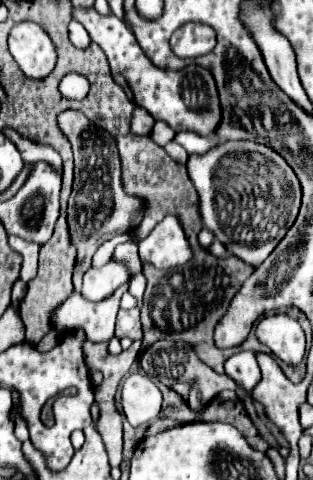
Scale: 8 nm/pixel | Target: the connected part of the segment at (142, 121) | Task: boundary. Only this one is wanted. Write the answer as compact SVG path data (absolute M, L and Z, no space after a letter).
M144 108L142 110L136 110L132 114L132 132L134 134L148 136L152 132L152 126L154 126L154 118Z

